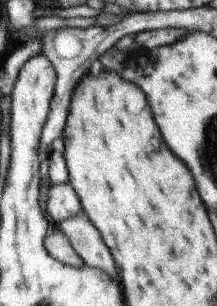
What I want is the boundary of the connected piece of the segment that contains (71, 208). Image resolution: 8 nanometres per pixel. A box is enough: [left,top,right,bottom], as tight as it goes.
[46,184,82,227]

